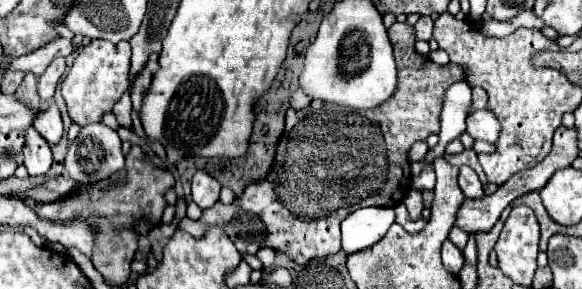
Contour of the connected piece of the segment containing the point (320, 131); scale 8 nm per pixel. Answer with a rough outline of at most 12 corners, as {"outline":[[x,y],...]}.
{"outline":[[394,23],[398,85],[376,109],[286,111],[270,173],[184,217],[298,265],[340,223],[410,191],[408,151],[440,131],[464,69]]}

